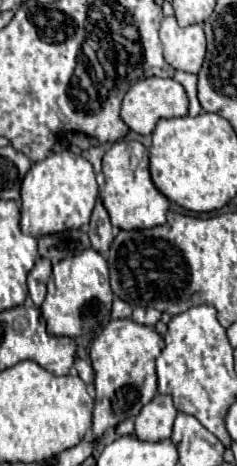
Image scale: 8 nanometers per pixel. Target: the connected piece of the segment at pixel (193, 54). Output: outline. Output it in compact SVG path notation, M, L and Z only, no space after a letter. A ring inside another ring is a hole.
M168 16L162 20L160 40L162 40L162 48L164 48L164 58L174 70L182 70L182 72L190 72L190 74L200 72L200 66L202 66L204 54L206 54L206 38L204 38L204 30L200 24L182 28L182 26L178 26L174 16Z

